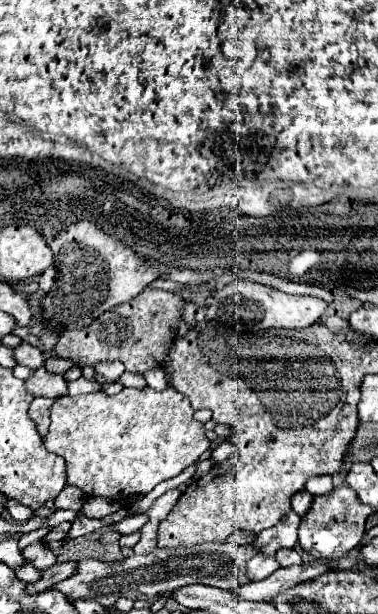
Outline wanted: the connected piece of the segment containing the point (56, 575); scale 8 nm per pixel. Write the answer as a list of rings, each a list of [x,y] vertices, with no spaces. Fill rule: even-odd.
[[[56,563],[56,565],[52,565],[50,569],[46,569],[42,573],[42,577],[36,583],[26,585],[26,593],[40,593],[42,589],[54,587],[54,583],[68,579],[74,573],[74,567],[76,567],[76,563]]]

